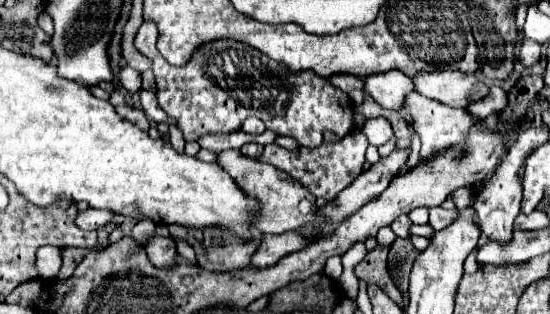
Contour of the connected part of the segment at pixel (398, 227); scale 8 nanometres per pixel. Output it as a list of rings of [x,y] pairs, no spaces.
[[[400,216],[398,220],[394,220],[394,222],[390,224],[390,228],[392,228],[392,232],[394,232],[398,238],[406,238],[410,224],[412,224],[412,222],[408,220],[408,216]]]

